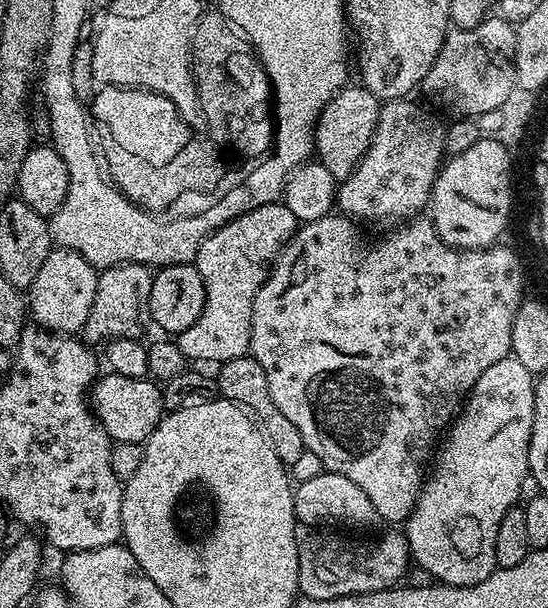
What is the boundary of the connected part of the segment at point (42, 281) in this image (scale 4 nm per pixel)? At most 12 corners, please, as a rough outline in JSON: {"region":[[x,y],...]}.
{"region":[[56,247],[29,289],[30,319],[82,333],[99,272]]}

